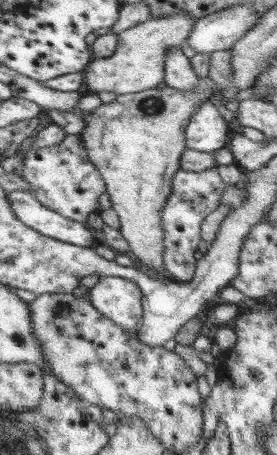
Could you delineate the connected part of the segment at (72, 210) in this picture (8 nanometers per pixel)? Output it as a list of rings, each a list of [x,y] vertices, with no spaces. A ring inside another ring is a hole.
[[[66,135],[60,144],[42,149],[29,149],[24,155],[22,177],[31,185],[38,202],[66,218],[87,224],[88,214],[101,212],[98,202],[105,191],[104,180],[91,164],[76,135]]]

